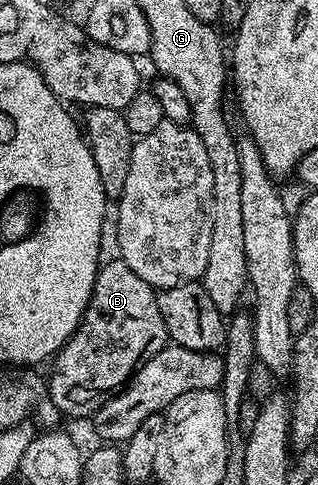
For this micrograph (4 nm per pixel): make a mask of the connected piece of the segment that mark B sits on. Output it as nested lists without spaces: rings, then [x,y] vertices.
[[[122,259],[114,260],[100,264],[87,310],[75,333],[53,358],[55,366],[45,389],[56,409],[66,416],[75,417],[79,409],[94,406],[95,393],[111,395],[122,389],[146,358],[169,344],[156,290]]]

